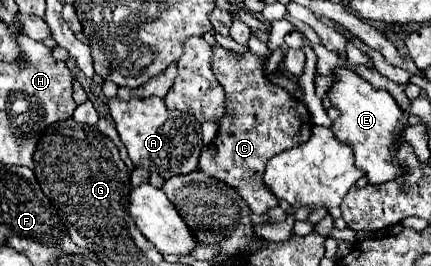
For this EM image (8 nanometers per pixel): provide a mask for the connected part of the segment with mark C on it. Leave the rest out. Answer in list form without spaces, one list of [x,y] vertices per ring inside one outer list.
[[[220,44],[212,46],[212,70],[216,74],[216,80],[226,90],[226,114],[218,120],[216,136],[200,154],[200,170],[206,172],[208,176],[214,176],[220,182],[228,182],[228,186],[232,186],[256,214],[264,214],[266,210],[278,206],[276,196],[270,194],[270,190],[264,186],[264,180],[262,180],[266,162],[272,156],[276,156],[280,150],[284,152],[288,148],[304,144],[308,140],[308,136],[312,134],[312,118],[310,118],[306,104],[296,100],[286,90],[272,86],[260,72],[262,64],[264,64],[264,60],[252,52],[246,52],[240,56],[240,54],[234,54],[226,48],[222,48]]]

